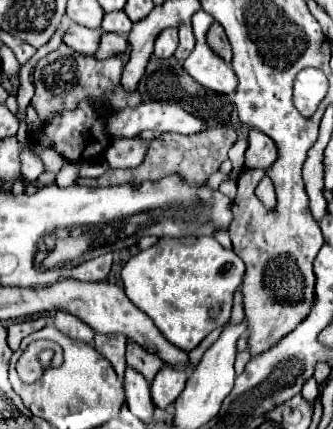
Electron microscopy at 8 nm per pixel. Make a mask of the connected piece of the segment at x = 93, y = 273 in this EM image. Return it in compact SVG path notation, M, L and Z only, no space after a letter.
M103 254L99 258L87 260L75 268L71 268L69 278L85 280L85 282L105 282L109 276L109 270L111 270L111 262L113 262L111 254Z

